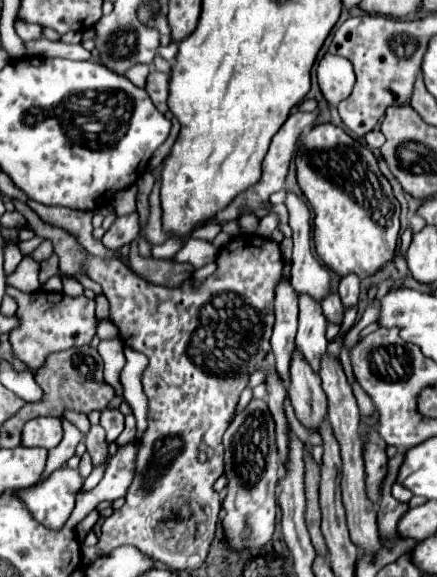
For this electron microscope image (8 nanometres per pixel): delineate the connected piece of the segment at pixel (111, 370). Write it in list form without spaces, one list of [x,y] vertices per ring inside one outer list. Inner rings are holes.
[[[116,338],[116,340],[102,340],[100,346],[98,346],[98,352],[100,352],[100,356],[102,356],[104,364],[106,364],[104,366],[104,378],[106,378],[106,382],[114,386],[116,396],[126,400],[124,398],[124,386],[120,382],[120,372],[126,366],[126,358],[124,358],[122,346],[124,344],[120,342],[120,338]]]

